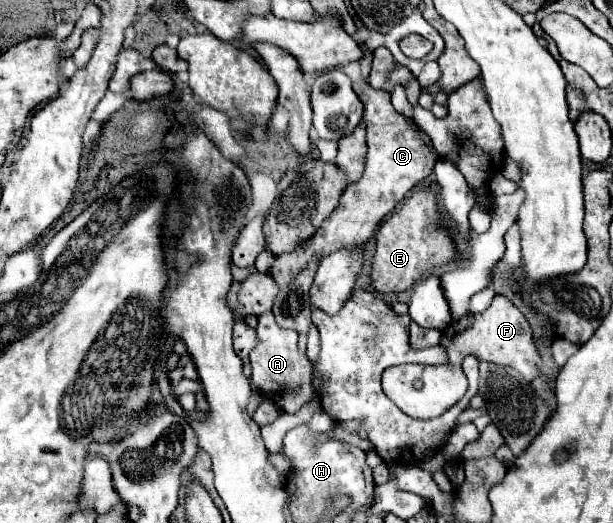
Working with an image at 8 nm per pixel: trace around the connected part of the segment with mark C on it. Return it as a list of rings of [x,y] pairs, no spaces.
[[[371,55],[363,57],[359,65],[363,77],[359,83],[353,83],[353,89],[361,97],[361,103],[365,107],[363,117],[367,121],[367,147],[369,147],[363,177],[357,183],[347,185],[339,199],[339,205],[333,209],[333,213],[325,219],[325,223],[321,225],[321,229],[317,229],[313,237],[305,239],[305,243],[301,243],[297,251],[289,255],[279,255],[275,259],[271,275],[279,287],[289,283],[289,279],[293,279],[293,275],[297,275],[297,271],[301,271],[301,267],[305,267],[305,263],[313,259],[313,255],[321,261],[325,255],[331,255],[333,251],[339,249],[349,247],[363,249],[365,243],[375,235],[375,229],[379,227],[381,219],[387,213],[391,213],[397,207],[397,203],[403,201],[405,195],[419,181],[433,173],[433,165],[439,159],[439,155],[433,151],[429,135],[425,135],[411,119],[395,111],[395,107],[391,105],[391,95],[387,91],[371,89],[367,85],[367,77],[371,71]]]

